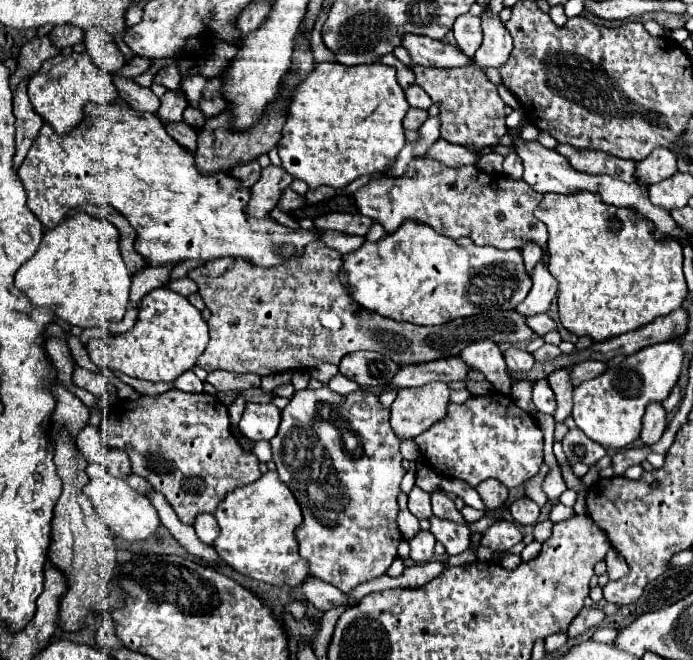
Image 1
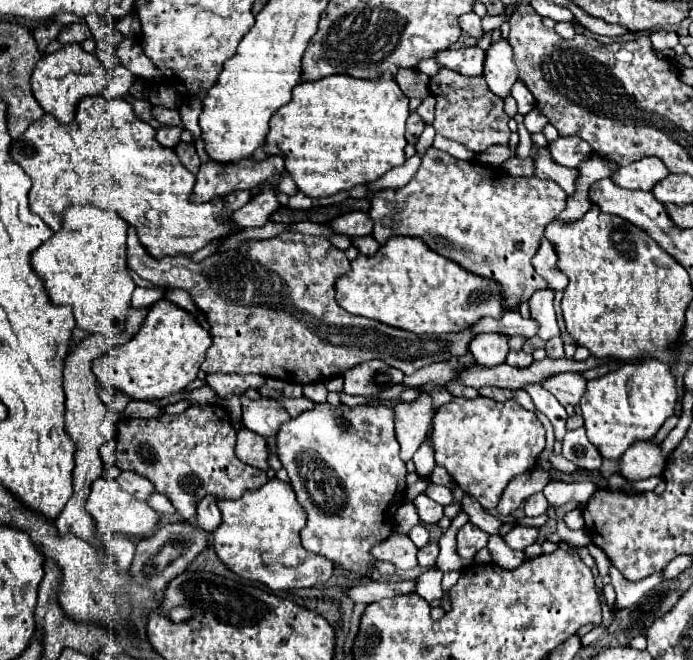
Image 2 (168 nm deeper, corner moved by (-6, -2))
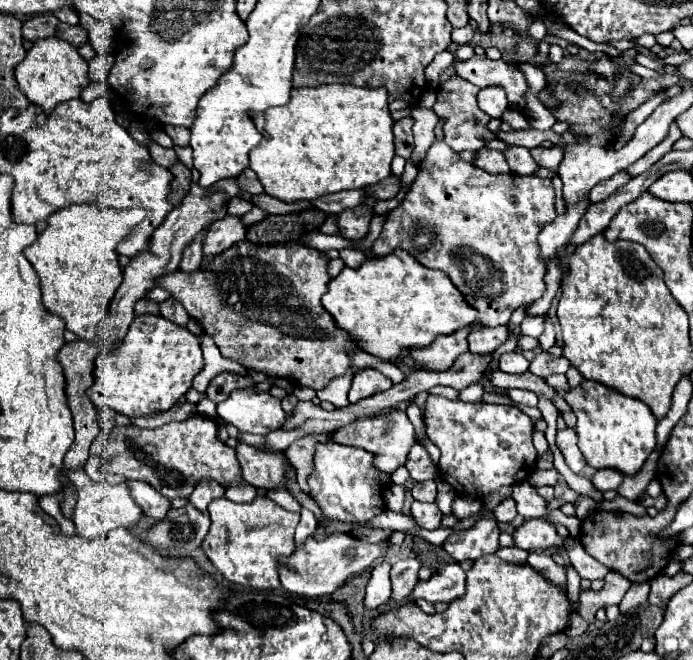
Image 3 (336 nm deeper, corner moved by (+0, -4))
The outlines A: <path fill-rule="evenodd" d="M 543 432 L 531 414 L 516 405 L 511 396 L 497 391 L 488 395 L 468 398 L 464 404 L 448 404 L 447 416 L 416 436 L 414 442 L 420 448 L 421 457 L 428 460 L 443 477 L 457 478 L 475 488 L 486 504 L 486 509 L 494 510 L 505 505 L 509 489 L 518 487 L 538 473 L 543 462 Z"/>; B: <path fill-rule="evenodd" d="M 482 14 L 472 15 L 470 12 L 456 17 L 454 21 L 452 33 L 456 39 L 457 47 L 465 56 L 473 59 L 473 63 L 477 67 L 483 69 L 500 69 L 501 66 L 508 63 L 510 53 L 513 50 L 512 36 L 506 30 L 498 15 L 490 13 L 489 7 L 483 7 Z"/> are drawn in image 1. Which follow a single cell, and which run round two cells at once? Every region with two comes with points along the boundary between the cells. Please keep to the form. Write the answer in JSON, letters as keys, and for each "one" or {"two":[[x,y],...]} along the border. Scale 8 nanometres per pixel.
{"A":{"two":[[475,488],[484,479],[494,477],[501,481],[508,489]]},"B":{"two":[[481,15],[482,40],[475,50],[473,58]]}}

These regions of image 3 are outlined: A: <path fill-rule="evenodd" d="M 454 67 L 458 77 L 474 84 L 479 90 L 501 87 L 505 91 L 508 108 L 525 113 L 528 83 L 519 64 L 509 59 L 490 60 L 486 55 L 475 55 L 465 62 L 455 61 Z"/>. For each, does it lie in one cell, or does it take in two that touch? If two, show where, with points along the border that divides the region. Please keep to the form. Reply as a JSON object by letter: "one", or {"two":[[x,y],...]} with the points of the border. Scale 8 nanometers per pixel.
{"A":"one"}

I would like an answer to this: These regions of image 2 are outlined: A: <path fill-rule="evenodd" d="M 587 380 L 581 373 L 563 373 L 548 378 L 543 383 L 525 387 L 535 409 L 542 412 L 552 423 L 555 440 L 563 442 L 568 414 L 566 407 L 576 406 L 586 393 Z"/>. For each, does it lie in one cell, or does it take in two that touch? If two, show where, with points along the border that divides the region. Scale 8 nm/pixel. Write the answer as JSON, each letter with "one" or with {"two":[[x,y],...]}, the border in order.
{"A":{"two":[[543,383],[554,396],[565,407]]}}

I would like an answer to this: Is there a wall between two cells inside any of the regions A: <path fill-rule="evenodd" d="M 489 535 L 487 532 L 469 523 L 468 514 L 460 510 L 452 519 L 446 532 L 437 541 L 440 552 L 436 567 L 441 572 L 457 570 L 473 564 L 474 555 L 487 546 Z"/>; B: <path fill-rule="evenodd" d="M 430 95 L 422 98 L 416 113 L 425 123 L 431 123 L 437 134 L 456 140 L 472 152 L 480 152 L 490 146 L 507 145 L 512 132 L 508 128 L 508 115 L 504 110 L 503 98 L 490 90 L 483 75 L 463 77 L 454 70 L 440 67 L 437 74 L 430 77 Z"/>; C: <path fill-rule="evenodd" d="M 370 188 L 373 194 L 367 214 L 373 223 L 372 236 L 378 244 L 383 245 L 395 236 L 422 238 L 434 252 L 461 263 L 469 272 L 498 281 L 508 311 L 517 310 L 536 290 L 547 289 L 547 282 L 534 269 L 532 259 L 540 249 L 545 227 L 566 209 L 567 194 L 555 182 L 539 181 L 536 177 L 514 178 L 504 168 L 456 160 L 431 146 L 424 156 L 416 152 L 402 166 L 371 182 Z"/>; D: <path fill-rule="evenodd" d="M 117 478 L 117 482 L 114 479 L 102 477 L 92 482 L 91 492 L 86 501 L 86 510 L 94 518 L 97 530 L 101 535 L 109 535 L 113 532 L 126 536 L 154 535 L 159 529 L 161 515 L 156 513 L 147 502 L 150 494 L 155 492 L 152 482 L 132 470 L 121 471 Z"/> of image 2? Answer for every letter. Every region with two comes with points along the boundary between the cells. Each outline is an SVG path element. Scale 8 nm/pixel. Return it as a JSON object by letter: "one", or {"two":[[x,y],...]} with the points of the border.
{"A":{"two":[[468,523],[456,533],[456,550],[461,557],[472,561]]},"B":{"two":[[430,95],[435,99],[432,123]]},"C":{"two":[[423,156],[418,169],[404,185],[396,188],[379,189],[373,192]]},"D":{"two":[[116,483],[136,497],[146,501]]}}

